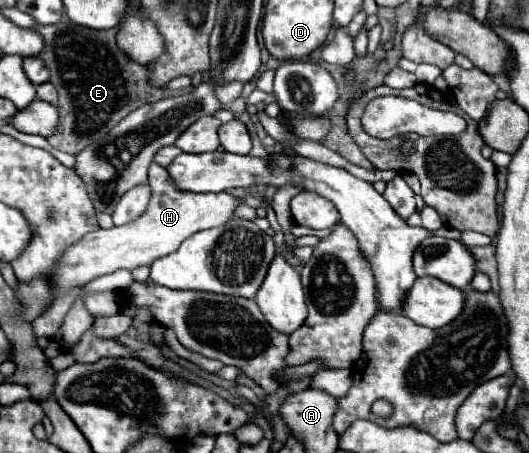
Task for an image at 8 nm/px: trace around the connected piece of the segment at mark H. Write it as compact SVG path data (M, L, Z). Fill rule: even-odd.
M156 163L150 165L148 181L152 189L152 199L142 217L122 227L98 229L94 233L88 233L80 243L70 247L68 253L60 259L60 265L54 271L54 279L38 279L30 283L30 287L20 283L18 301L22 303L22 317L26 321L34 321L36 317L40 317L60 293L68 291L74 285L86 285L88 281L112 273L116 269L134 269L140 265L152 265L154 259L168 255L170 251L176 251L178 245L190 235L204 229L226 225L236 217L236 209L242 205L242 199L230 193L182 191L180 187L174 185L168 171L164 167L158 167Z

